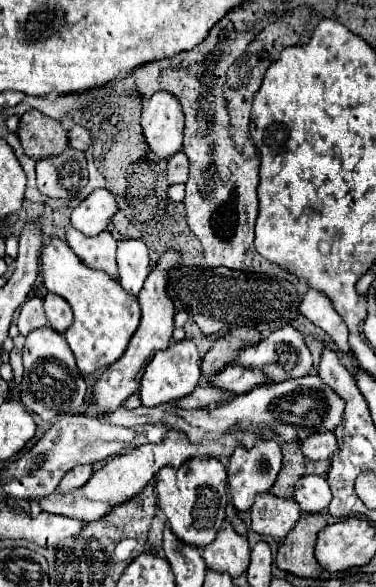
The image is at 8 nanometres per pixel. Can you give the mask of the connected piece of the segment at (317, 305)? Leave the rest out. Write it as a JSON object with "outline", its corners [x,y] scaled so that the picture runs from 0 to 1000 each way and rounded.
{"outline":[[[824,492],[809,503],[809,513],[798,516],[798,533],[809,540],[819,540],[835,554],[862,560],[894,588],[904,591],[904,598],[915,598],[920,605],[931,605],[947,615],[947,605],[936,601],[931,584],[926,584],[928,564],[923,554],[904,537],[888,530],[888,523],[883,523],[883,516],[872,513],[867,503]]]}

